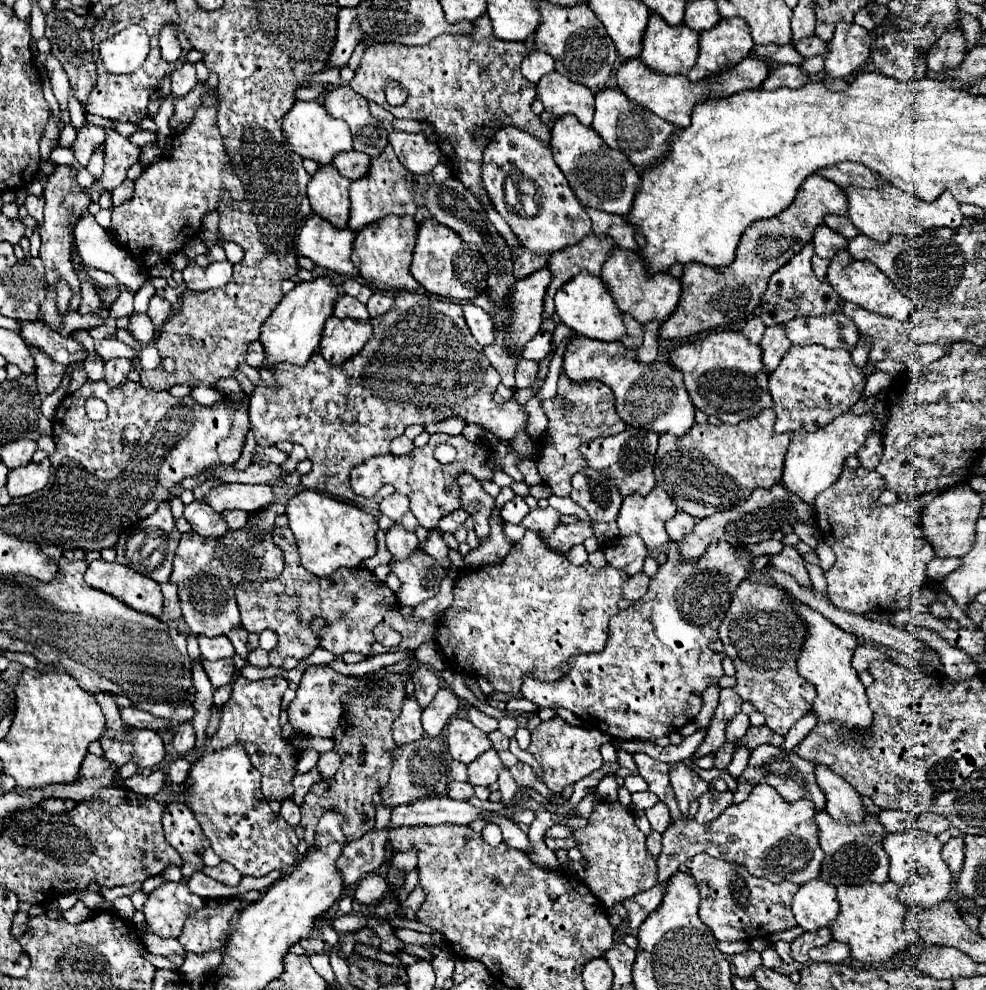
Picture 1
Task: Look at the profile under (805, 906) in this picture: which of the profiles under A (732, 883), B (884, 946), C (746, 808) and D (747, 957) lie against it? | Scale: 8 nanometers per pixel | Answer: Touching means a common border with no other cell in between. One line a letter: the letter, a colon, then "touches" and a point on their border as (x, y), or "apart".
A: touches (791, 906)
B: touches (838, 904)
C: touches (810, 881)
D: apart

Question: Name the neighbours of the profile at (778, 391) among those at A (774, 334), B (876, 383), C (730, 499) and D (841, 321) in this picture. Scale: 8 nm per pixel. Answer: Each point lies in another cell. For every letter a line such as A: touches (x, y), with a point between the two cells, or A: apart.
A: touches (781, 360)
B: touches (865, 386)
C: touches (774, 423)
D: touches (822, 345)

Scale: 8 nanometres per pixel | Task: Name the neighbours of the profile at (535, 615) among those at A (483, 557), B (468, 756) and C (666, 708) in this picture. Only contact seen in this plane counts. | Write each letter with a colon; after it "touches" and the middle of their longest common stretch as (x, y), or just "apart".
A: touches (492, 563)
B: apart
C: touches (570, 659)

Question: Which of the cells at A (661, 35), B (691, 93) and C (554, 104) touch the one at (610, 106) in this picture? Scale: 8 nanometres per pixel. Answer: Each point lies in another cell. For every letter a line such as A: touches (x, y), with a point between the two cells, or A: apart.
A: apart
B: touches (646, 107)
C: touches (594, 108)

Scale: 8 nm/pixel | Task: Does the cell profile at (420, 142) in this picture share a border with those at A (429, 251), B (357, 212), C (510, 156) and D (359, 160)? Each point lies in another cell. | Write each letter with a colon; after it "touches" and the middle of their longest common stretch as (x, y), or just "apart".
A: apart
B: touches (399, 160)
C: apart
D: apart

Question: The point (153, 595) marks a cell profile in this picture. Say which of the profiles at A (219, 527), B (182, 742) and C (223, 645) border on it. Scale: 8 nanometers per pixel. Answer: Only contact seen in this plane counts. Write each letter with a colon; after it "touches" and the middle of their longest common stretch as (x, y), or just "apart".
A: apart
B: apart
C: apart

